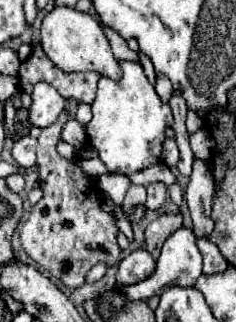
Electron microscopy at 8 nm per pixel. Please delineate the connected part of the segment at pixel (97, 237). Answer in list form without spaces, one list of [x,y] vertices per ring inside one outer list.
[[[62,111],[60,117],[56,119],[54,125],[42,129],[42,135],[38,137],[38,185],[42,189],[42,199],[32,207],[30,217],[26,221],[26,225],[20,231],[20,241],[24,251],[38,263],[42,265],[46,271],[50,271],[52,277],[60,279],[62,283],[66,283],[68,287],[80,287],[84,285],[84,277],[86,273],[98,265],[100,261],[104,261],[108,267],[118,265],[120,263],[120,247],[116,241],[118,235],[118,227],[114,217],[102,209],[102,191],[98,187],[98,181],[94,181],[94,177],[90,177],[88,173],[82,171],[80,167],[80,159],[66,159],[62,155],[58,155],[56,145],[62,139],[62,129],[70,119],[70,111]]]

